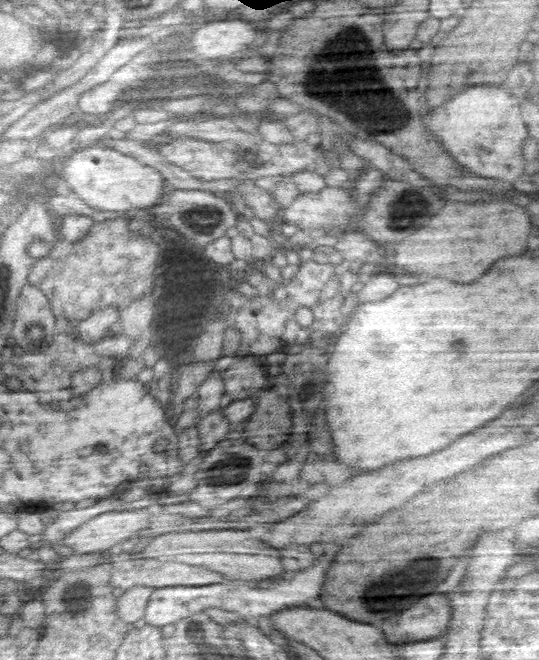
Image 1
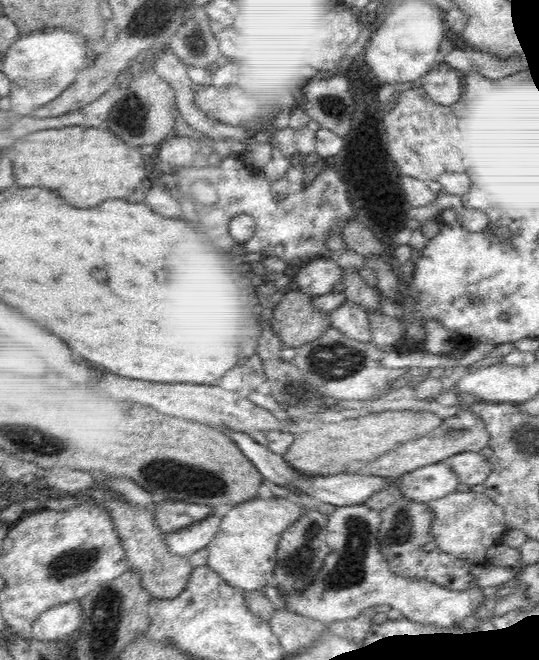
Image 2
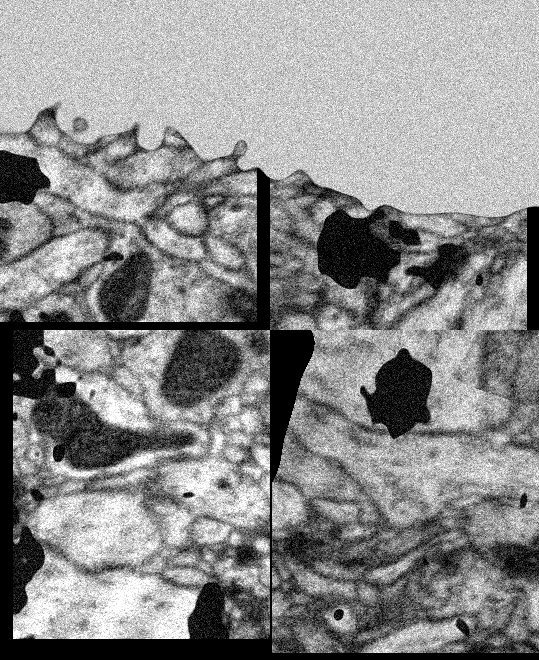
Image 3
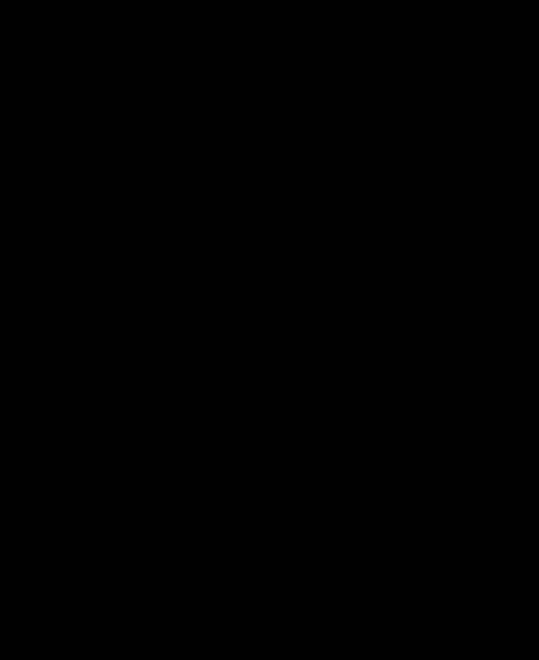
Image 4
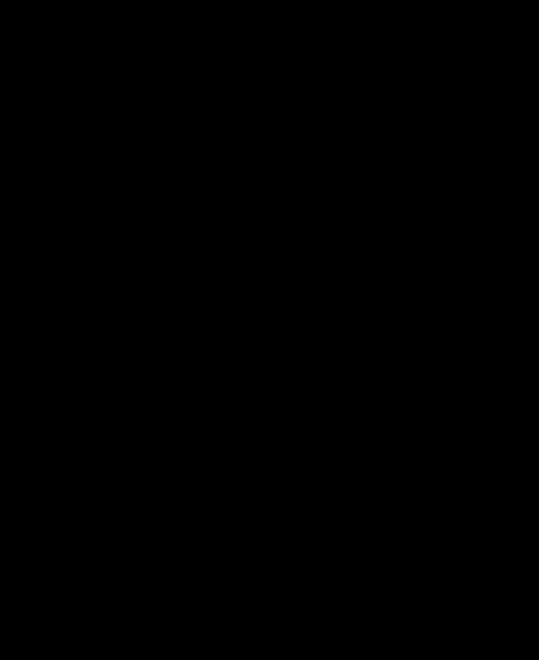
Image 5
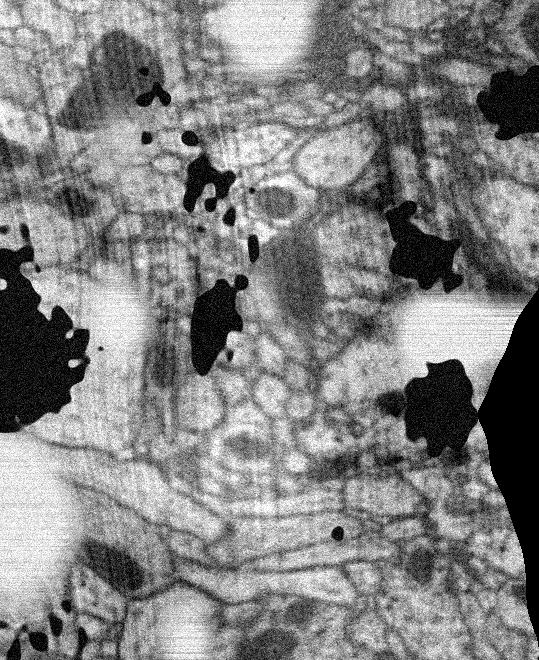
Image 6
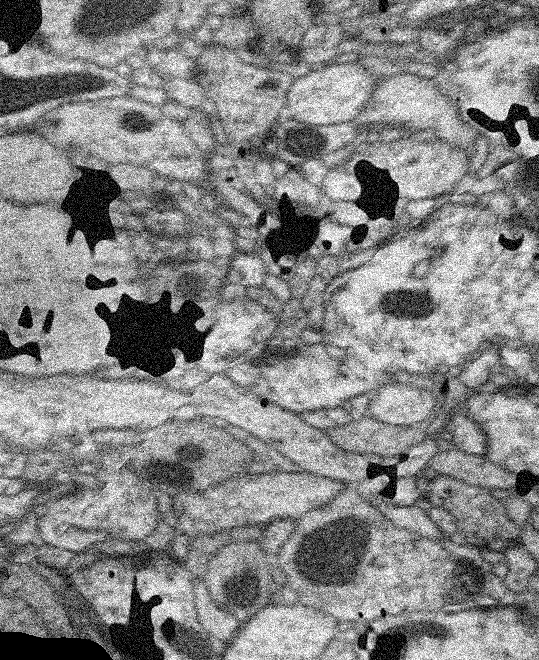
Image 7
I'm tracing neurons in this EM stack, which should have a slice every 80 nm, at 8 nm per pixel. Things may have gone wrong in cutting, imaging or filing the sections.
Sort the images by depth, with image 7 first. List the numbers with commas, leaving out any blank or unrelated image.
7, 3, 6, 1, 2

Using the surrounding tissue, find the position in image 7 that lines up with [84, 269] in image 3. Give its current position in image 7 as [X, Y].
[281, 516]

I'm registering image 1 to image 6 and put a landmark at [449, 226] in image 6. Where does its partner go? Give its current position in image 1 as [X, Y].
[10, 271]

